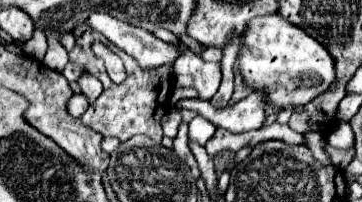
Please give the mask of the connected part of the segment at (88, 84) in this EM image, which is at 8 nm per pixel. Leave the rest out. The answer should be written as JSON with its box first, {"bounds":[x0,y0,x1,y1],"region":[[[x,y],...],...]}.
{"bounds":[77,74,101,102],"region":[[[83,74],[79,80],[77,80],[77,84],[79,84],[79,88],[81,88],[81,92],[89,98],[89,102],[93,102],[99,94],[101,94],[101,82],[93,76],[93,74]]]}

